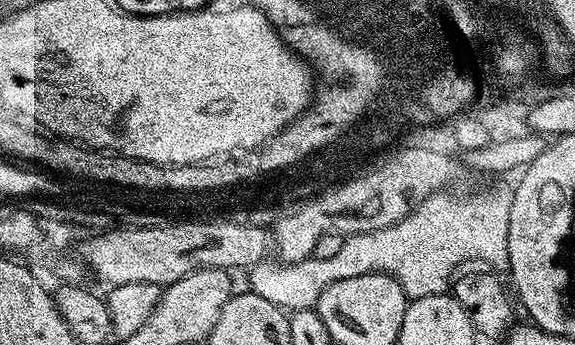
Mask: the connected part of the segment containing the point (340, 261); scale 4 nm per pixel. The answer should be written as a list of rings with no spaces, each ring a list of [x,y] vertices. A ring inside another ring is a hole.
[[[491,187],[488,191],[479,191],[476,195],[450,195],[450,190],[436,191],[423,203],[420,203],[411,214],[401,221],[383,229],[348,235],[343,240],[341,250],[333,257],[324,259],[302,259],[300,263],[284,263],[282,261],[264,261],[250,268],[250,290],[256,295],[265,297],[273,305],[288,312],[300,311],[306,307],[314,308],[321,293],[333,281],[343,281],[345,277],[361,277],[362,275],[391,275],[397,285],[407,294],[408,300],[421,297],[433,297],[444,294],[452,286],[460,269],[468,265],[482,264],[484,268],[495,273],[506,272],[509,268],[509,209],[512,192],[503,187]]]

